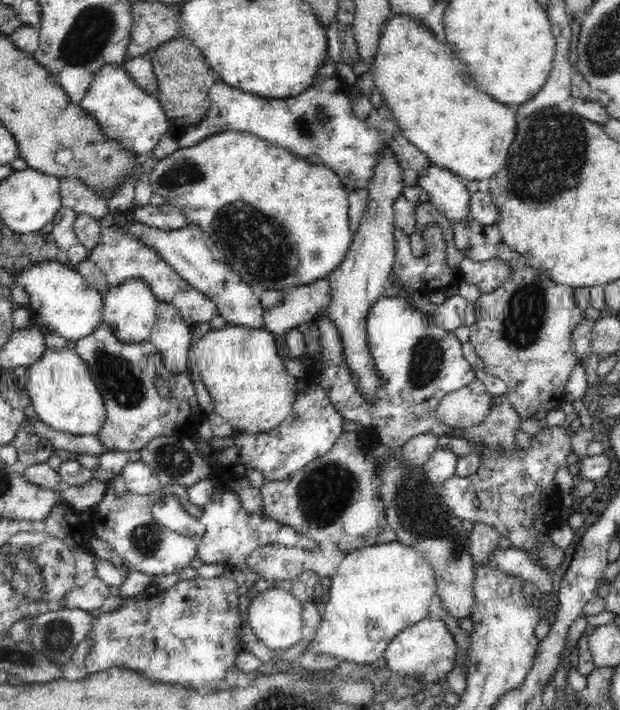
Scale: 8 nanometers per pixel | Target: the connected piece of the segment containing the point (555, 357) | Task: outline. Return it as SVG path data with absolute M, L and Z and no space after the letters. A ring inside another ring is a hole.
M470 216L466 218L466 220L462 220L458 222L453 227L453 249L462 252L463 255L474 262L489 262L491 259L498 258L500 261L504 261L506 265L510 267L511 275L502 283L502 286L495 288L492 292L482 293L482 296L476 302L474 302L473 306L476 311L476 323L470 327L470 336L469 340L475 346L475 351L479 358L482 358L484 361L483 369L491 375L497 376L501 378L508 387L507 395L509 396L509 401L512 403L513 409L520 415L521 420L526 420L526 418L536 418L536 419L544 419L545 415L550 412L550 410L554 410L559 408L561 403L565 400L565 392L564 387L568 384L568 378L570 378L570 374L572 374L572 370L574 370L574 366L576 366L578 360L577 356L574 354L572 350L572 336L573 332L577 329L577 326L582 322L582 318L584 318L584 314L578 308L577 300L575 299L575 289L570 286L556 284L545 272L541 270L536 270L532 268L532 266L528 265L527 259L523 258L520 254L517 254L515 251L512 251L501 238L500 231L496 224L492 224L489 226L484 226L478 222L475 222Z

